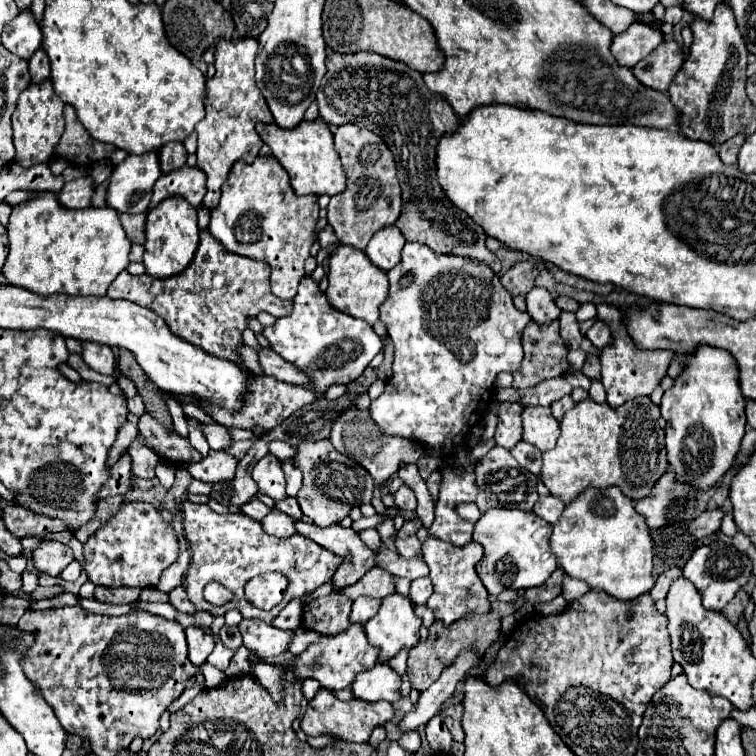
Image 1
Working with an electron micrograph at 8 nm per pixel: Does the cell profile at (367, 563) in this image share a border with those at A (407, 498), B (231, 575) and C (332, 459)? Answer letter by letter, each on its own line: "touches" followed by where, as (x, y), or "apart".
A: apart
B: touches (328, 551)
C: touches (327, 525)

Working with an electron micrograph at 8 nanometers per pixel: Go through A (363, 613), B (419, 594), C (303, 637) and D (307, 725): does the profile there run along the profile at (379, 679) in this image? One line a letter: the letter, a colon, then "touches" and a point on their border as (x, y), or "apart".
A: apart
B: apart
C: apart
D: touches (374, 701)

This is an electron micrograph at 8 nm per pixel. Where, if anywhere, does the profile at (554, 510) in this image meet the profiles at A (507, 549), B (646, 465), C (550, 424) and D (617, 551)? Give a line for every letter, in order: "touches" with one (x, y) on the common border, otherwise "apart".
A: touches (542, 517)
B: touches (559, 497)
C: apart
D: touches (560, 516)

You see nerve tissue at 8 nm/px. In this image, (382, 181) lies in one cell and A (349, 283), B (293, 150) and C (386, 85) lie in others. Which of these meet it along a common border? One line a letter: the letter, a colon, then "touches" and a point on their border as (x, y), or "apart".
A: touches (353, 246)
B: touches (341, 166)
C: touches (392, 155)

